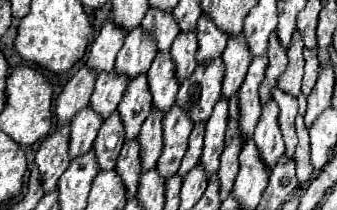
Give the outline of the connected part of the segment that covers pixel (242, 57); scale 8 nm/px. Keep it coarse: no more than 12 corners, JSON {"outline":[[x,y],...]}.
{"outline":[[231,38],[223,52],[221,98],[243,84],[251,56],[245,38]]}

